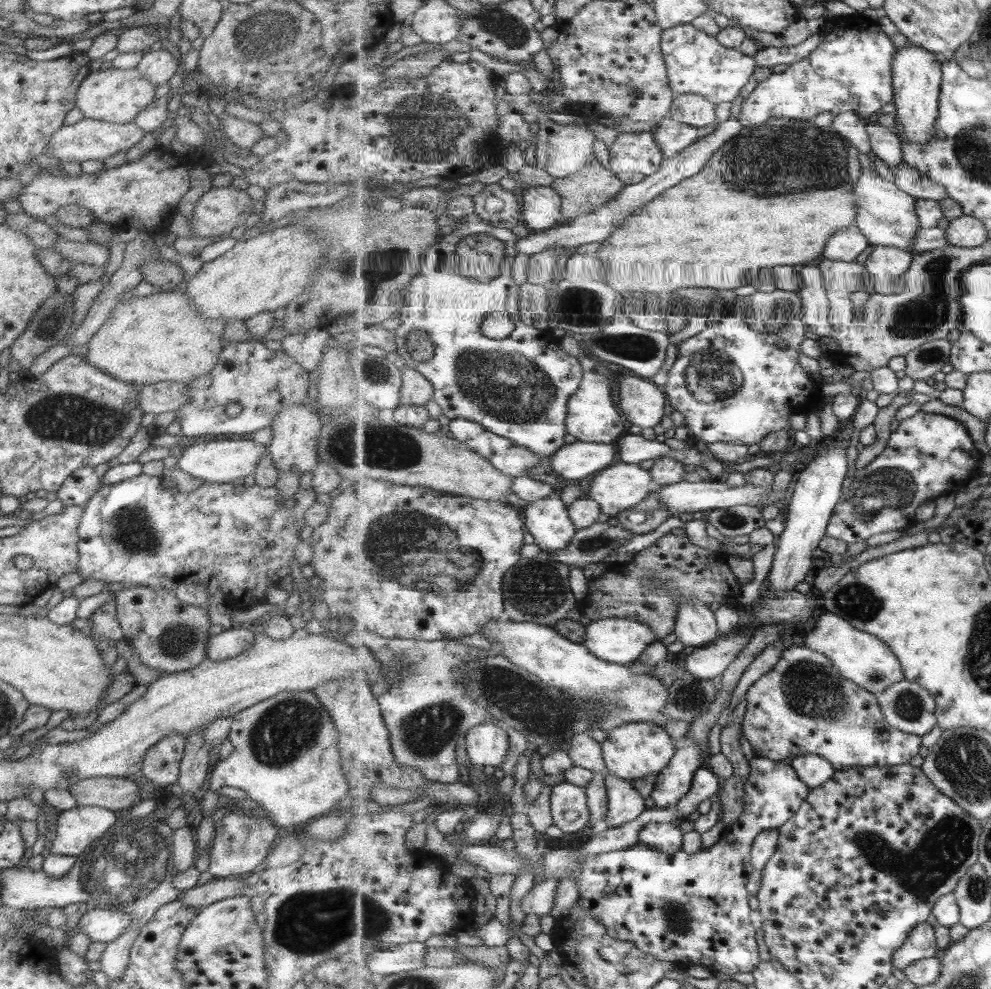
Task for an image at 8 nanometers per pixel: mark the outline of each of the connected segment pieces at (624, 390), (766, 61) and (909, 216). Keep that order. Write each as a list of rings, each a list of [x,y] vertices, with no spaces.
[[[614,374],[620,412],[641,429],[653,429],[665,416],[665,406],[669,403],[667,393],[650,379],[633,374]]]
[[[820,33],[811,35],[807,42],[792,47],[762,47],[754,56],[758,61],[758,66],[765,68],[773,68],[779,64],[795,64],[805,60],[821,42]]]
[[[862,170],[862,176],[855,184],[855,198],[859,209],[855,225],[867,236],[871,245],[892,246],[919,253],[912,248],[915,234],[922,229],[915,197],[899,190],[894,182],[883,180],[876,170]]]

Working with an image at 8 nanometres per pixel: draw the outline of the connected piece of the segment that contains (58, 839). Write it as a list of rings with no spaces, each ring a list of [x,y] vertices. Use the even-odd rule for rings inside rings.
[[[76,806],[61,811],[48,852],[76,857],[92,847],[116,818],[113,811],[97,806]]]

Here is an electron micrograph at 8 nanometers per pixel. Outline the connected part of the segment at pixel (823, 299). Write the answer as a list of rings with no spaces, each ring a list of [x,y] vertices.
[[[807,263],[800,270],[801,290],[803,297],[803,318],[808,328],[819,337],[830,336],[830,301],[825,289],[821,267],[815,263]]]

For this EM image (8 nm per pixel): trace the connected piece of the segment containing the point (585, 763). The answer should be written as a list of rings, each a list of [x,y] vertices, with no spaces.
[[[590,732],[578,734],[570,743],[568,754],[576,766],[591,770],[594,774],[610,775],[603,758],[602,743],[597,742]]]

